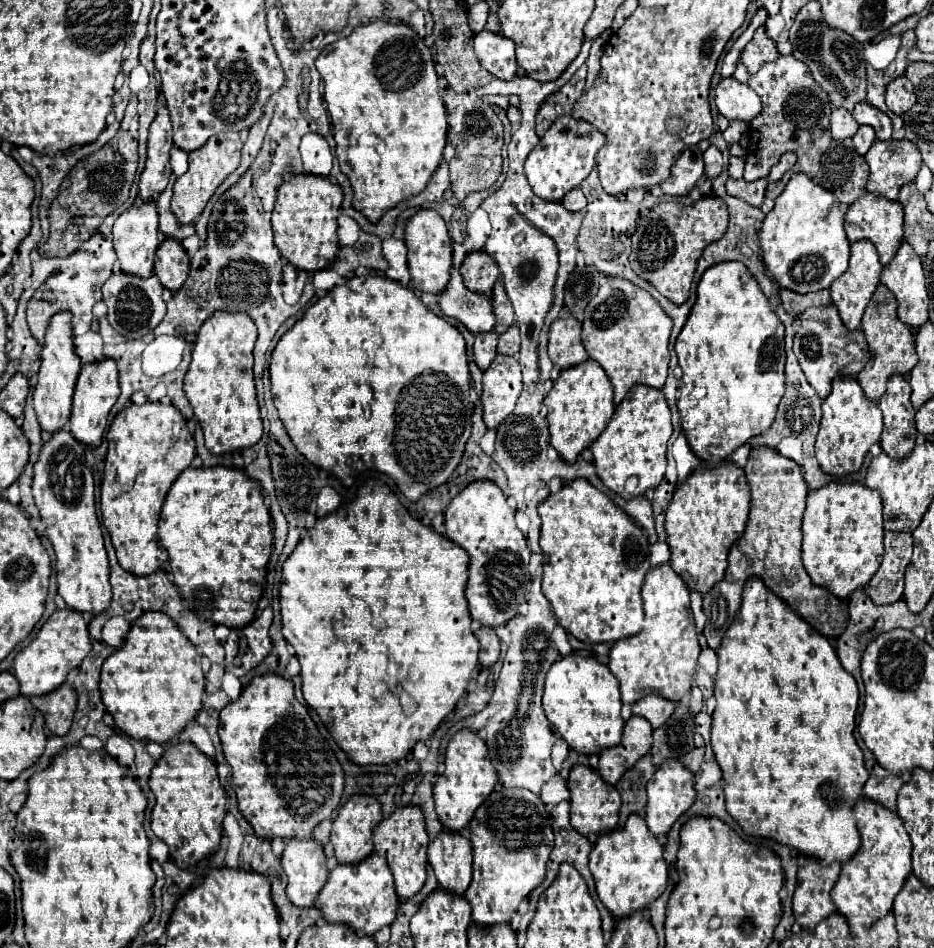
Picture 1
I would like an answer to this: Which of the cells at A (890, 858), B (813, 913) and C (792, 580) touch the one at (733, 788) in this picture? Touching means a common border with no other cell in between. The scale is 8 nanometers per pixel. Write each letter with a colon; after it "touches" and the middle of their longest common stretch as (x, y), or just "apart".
A: touches (857, 830)
B: touches (823, 863)
C: touches (781, 600)

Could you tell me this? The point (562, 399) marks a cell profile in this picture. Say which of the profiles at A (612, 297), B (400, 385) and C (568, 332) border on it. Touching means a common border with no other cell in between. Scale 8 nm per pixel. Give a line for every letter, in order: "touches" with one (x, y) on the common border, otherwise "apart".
A: touches (605, 376)
B: apart
C: touches (575, 365)

